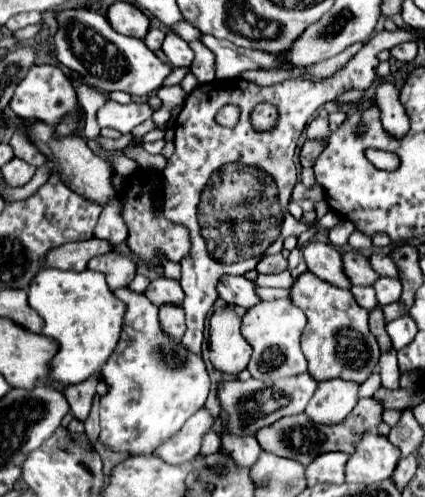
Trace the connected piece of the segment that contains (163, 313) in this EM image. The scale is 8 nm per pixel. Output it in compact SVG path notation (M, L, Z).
M160 306L160 328L164 330L164 334L168 334L168 338L180 342L186 330L182 306Z

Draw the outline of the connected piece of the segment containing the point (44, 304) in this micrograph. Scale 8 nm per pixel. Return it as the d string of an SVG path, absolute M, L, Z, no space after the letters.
M44 268L44 270L40 270L40 274L36 274L36 278L28 286L28 304L44 320L42 334L60 342L60 352L50 362L50 366L52 366L52 376L50 378L52 380L60 380L64 384L84 382L114 352L114 348L118 344L118 338L120 338L120 328L122 328L122 318L124 318L124 308L126 306L110 292L104 274L94 272L94 270L74 272L74 270Z

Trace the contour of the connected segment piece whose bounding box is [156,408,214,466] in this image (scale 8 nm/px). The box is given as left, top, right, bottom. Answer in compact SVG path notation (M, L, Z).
M208 410L196 412L188 422L180 428L180 434L176 438L168 438L160 450L156 450L156 456L160 456L164 462L176 466L182 462L190 462L198 452L202 444L202 436L212 428L214 418L210 416Z

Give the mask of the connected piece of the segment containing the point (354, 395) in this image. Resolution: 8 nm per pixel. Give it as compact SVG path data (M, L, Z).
M344 380L318 382L318 388L308 402L308 418L320 424L340 424L358 402L358 384Z

